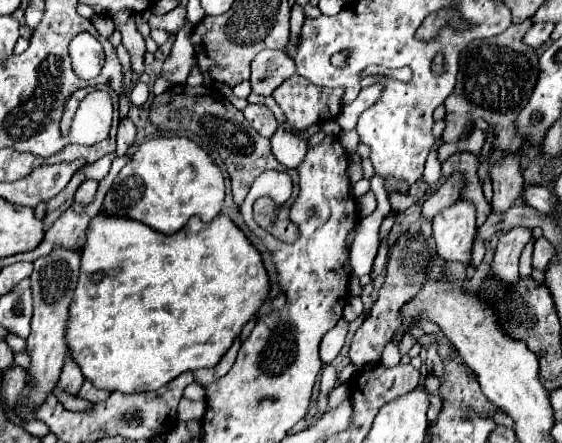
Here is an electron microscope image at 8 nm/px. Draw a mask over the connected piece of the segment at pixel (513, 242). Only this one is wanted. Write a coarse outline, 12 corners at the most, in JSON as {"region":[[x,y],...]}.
{"region":[[511,228],[499,238],[491,272],[501,282],[519,280],[519,256],[531,228]]}

